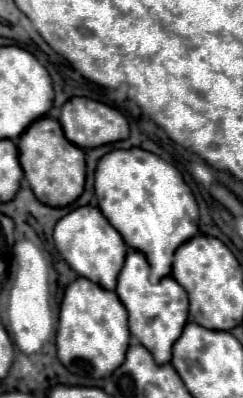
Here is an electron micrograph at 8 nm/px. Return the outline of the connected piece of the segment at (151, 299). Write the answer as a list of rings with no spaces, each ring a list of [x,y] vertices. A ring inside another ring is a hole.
[[[130,249],[124,261],[124,269],[118,277],[116,293],[128,311],[132,337],[136,337],[152,353],[152,357],[156,357],[158,365],[168,363],[172,359],[172,345],[176,337],[180,337],[182,327],[188,319],[188,295],[184,293],[184,287],[178,285],[172,277],[164,277],[158,283],[150,283],[146,257],[140,251]]]

